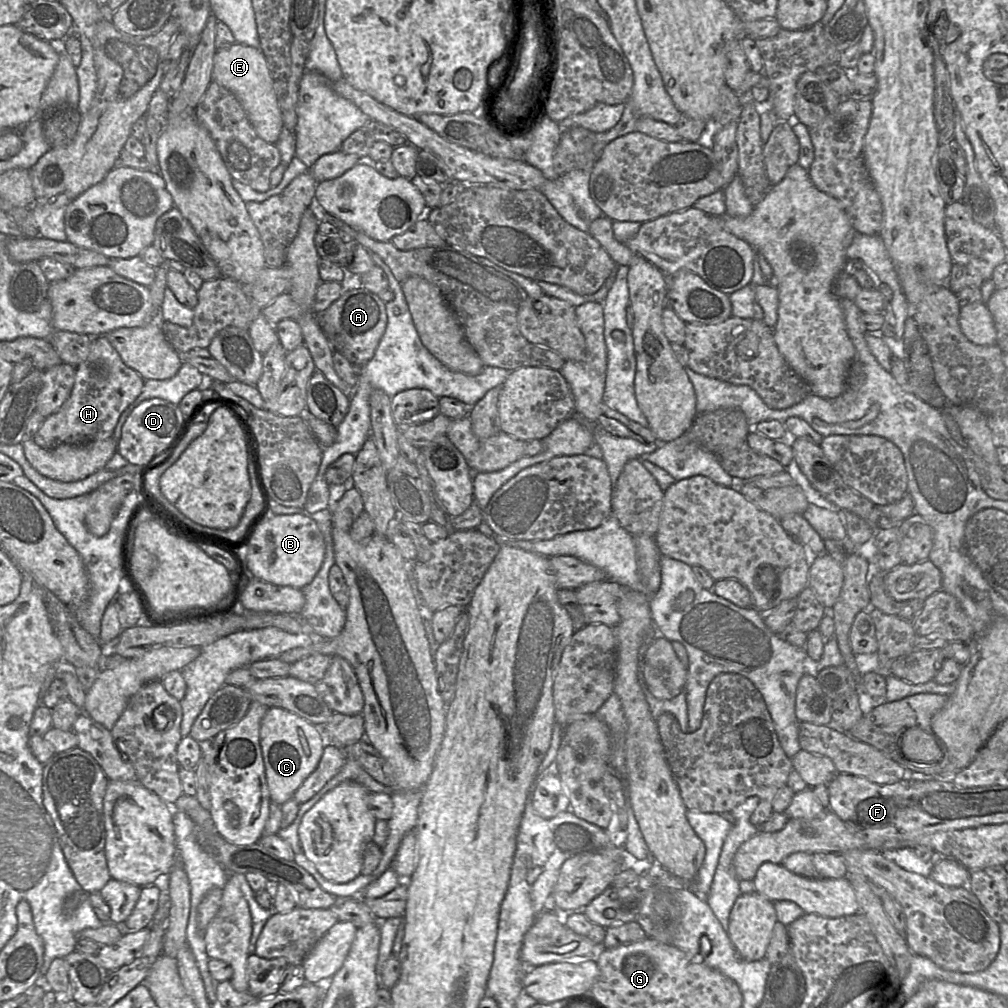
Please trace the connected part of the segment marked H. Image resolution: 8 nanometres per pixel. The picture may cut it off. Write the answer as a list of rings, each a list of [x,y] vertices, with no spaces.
[[[106,336],[92,337],[90,352],[85,361],[75,367],[75,382],[69,398],[60,409],[46,417],[34,436],[35,443],[45,449],[53,449],[62,444],[80,445],[112,436],[122,412],[140,395],[145,380],[128,367]]]

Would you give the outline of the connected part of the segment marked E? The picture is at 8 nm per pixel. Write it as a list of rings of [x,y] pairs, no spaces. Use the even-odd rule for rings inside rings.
[[[235,42],[228,48],[216,50],[213,57],[212,81],[236,96],[261,139],[270,144],[278,140],[283,120],[267,61],[260,49]]]

